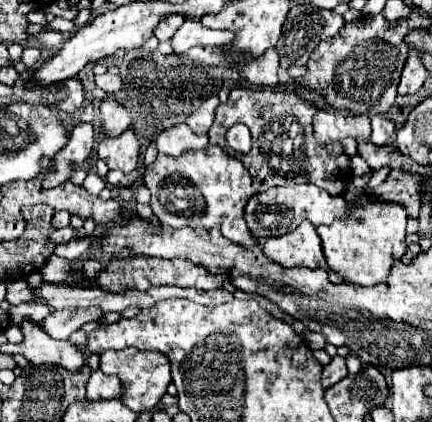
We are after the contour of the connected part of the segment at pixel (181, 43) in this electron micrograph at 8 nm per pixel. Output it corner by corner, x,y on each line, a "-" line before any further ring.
189,18
183,22
183,26
171,38
173,50
177,54
187,52
193,46
225,46
225,44
233,44
233,42
235,42
233,32
211,30
211,28
205,28
199,20
189,20

